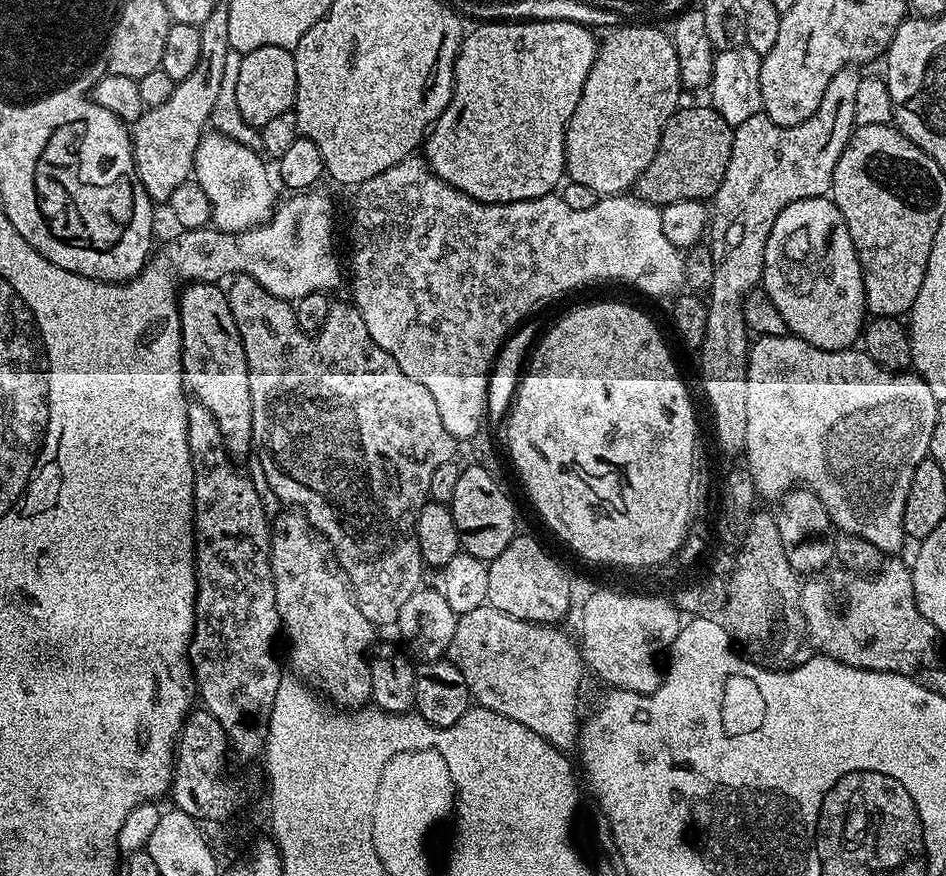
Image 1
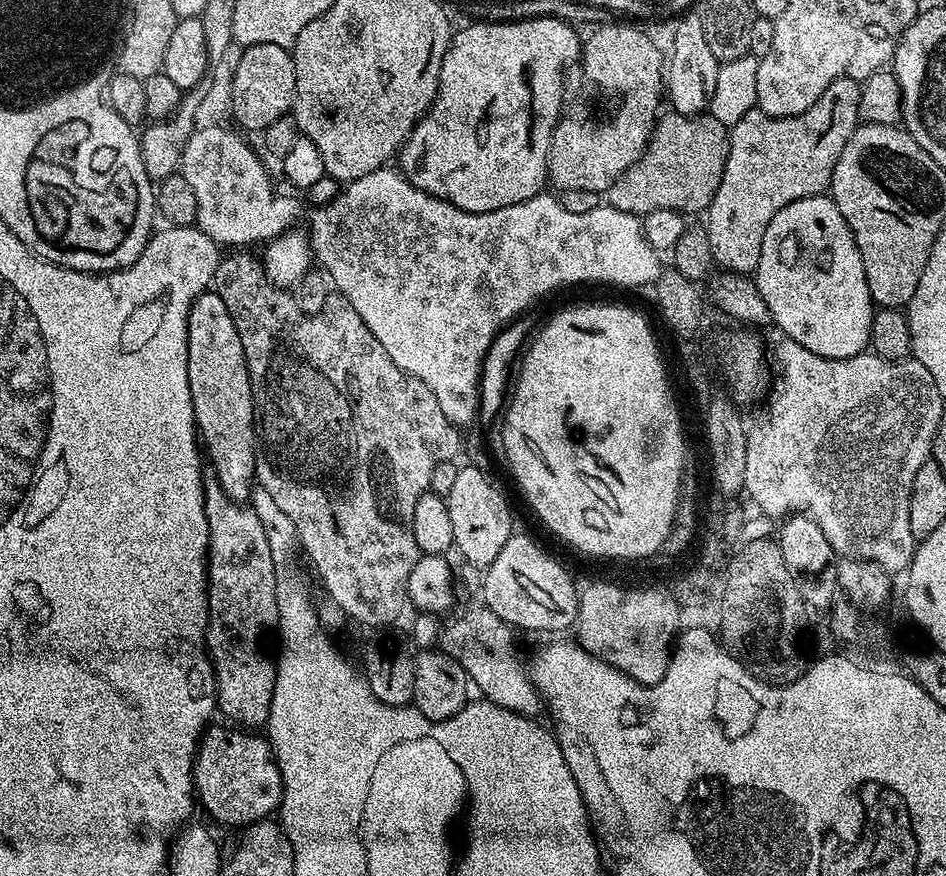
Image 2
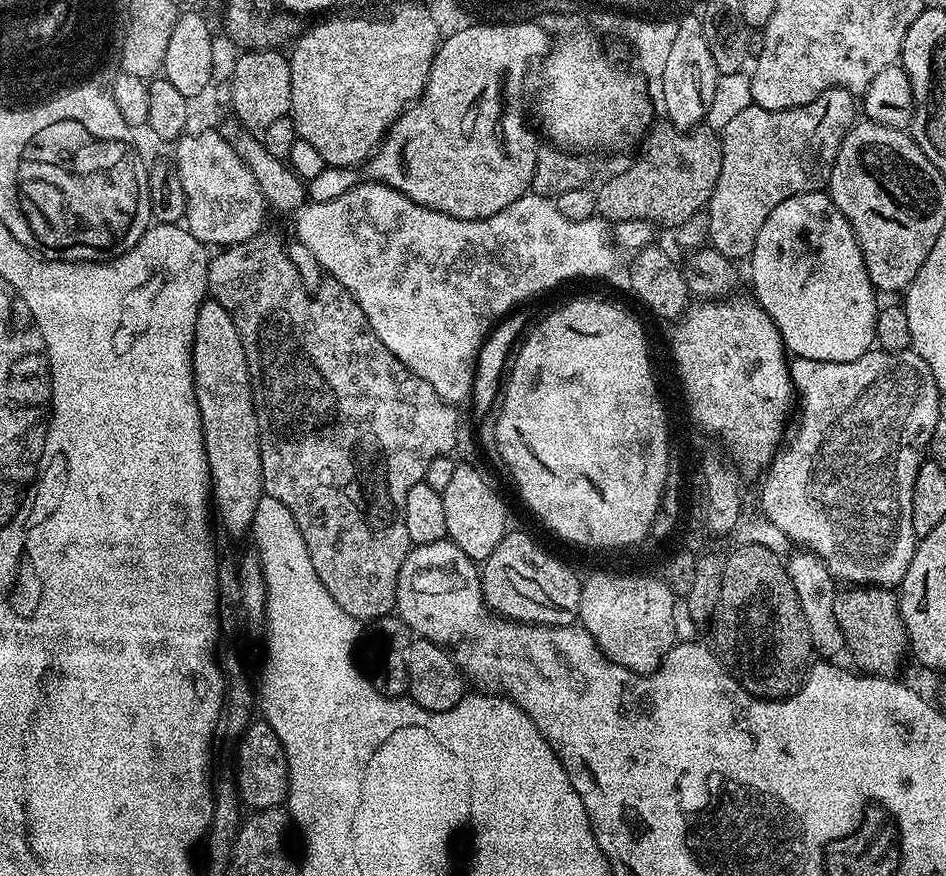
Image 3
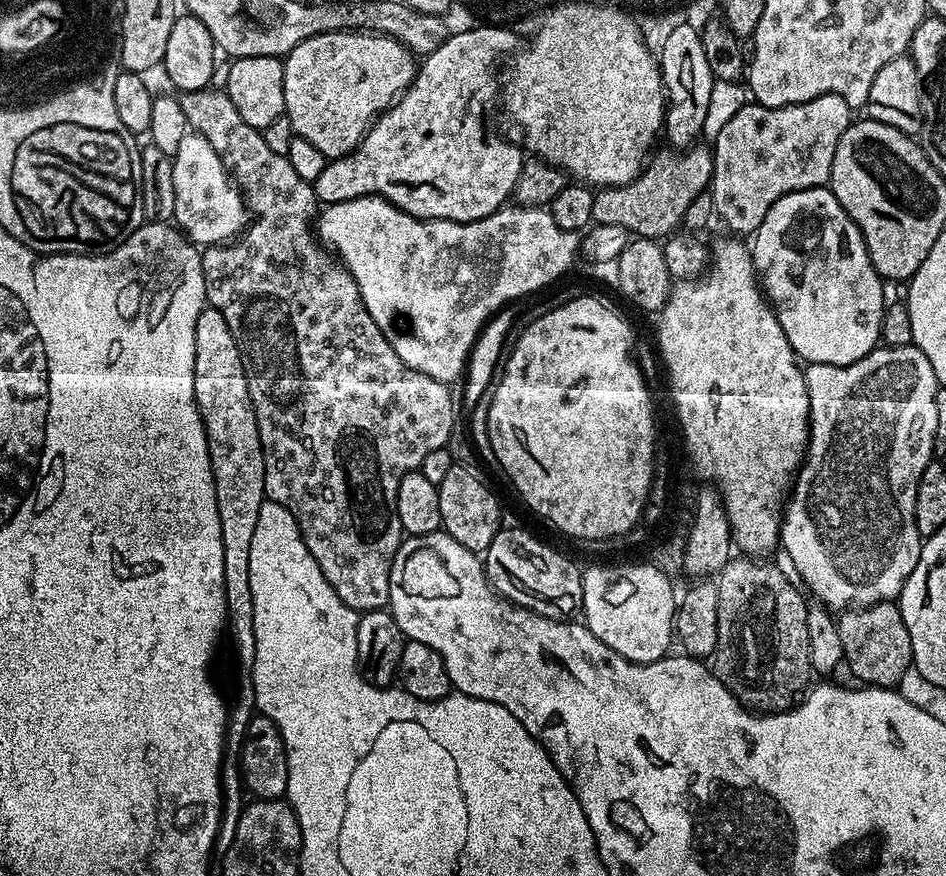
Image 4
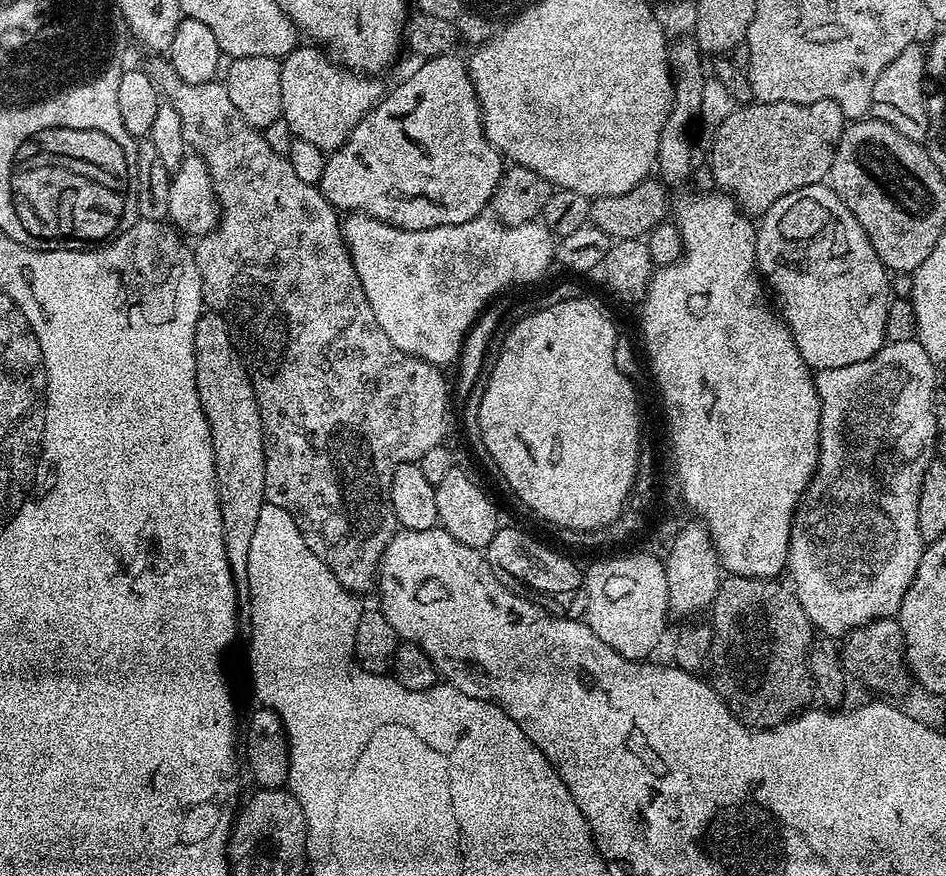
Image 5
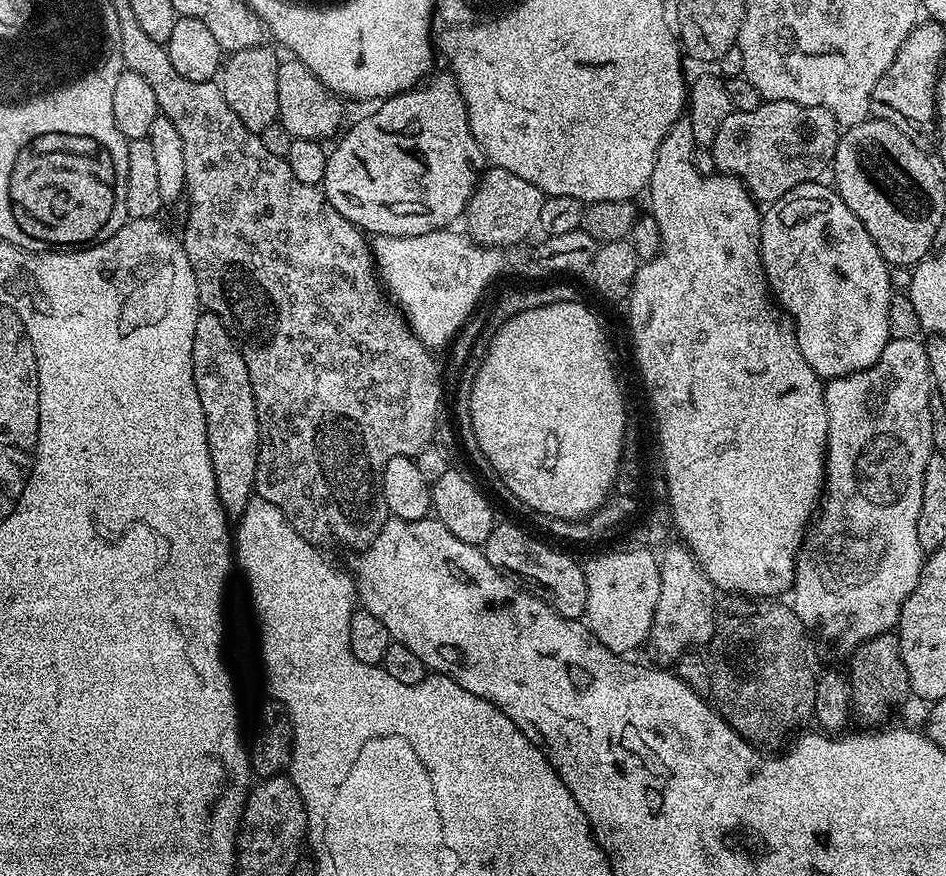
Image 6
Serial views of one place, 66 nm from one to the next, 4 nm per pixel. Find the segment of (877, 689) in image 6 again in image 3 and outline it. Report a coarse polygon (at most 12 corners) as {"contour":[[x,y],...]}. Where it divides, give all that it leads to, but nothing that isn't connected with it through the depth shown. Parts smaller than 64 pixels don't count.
{"contour":[[892,588],[837,591],[834,615],[861,673],[895,677],[910,652]]}

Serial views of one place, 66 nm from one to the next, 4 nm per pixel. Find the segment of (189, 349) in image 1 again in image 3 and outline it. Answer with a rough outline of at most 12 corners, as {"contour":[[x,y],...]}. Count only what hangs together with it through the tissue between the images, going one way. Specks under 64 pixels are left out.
{"contour":[[217,300],[192,328],[192,385],[220,524],[265,495],[242,338]]}

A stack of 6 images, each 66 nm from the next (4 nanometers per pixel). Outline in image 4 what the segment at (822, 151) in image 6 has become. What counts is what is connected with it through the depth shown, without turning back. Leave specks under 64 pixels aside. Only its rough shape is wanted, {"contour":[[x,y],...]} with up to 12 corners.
{"contour":[[846,98],[744,105],[711,145],[715,215],[755,233],[832,179]]}

